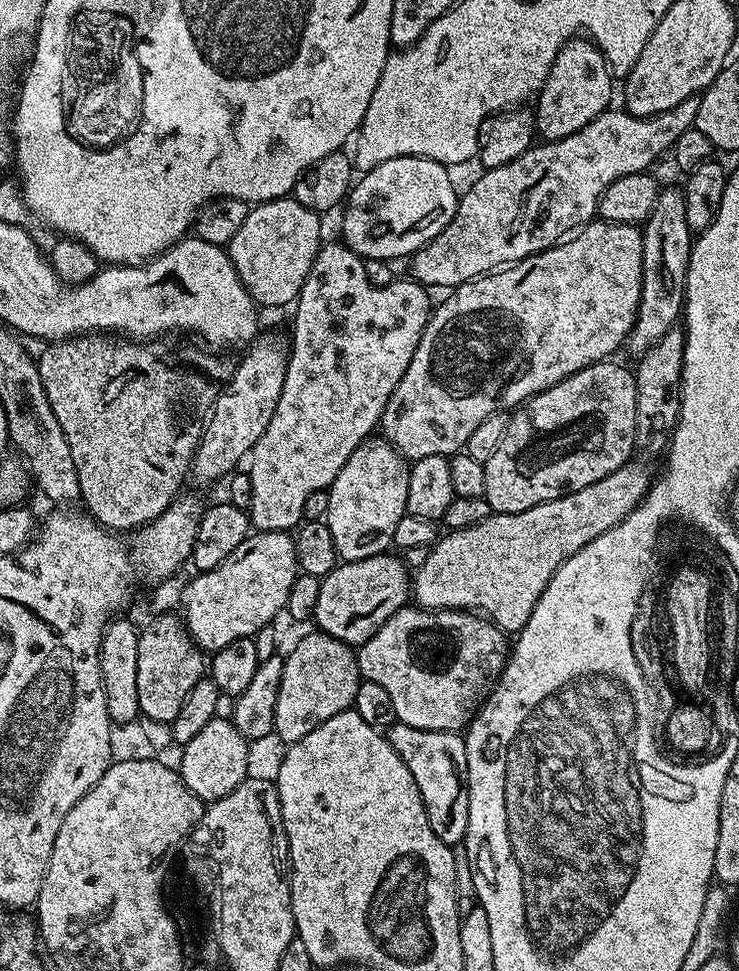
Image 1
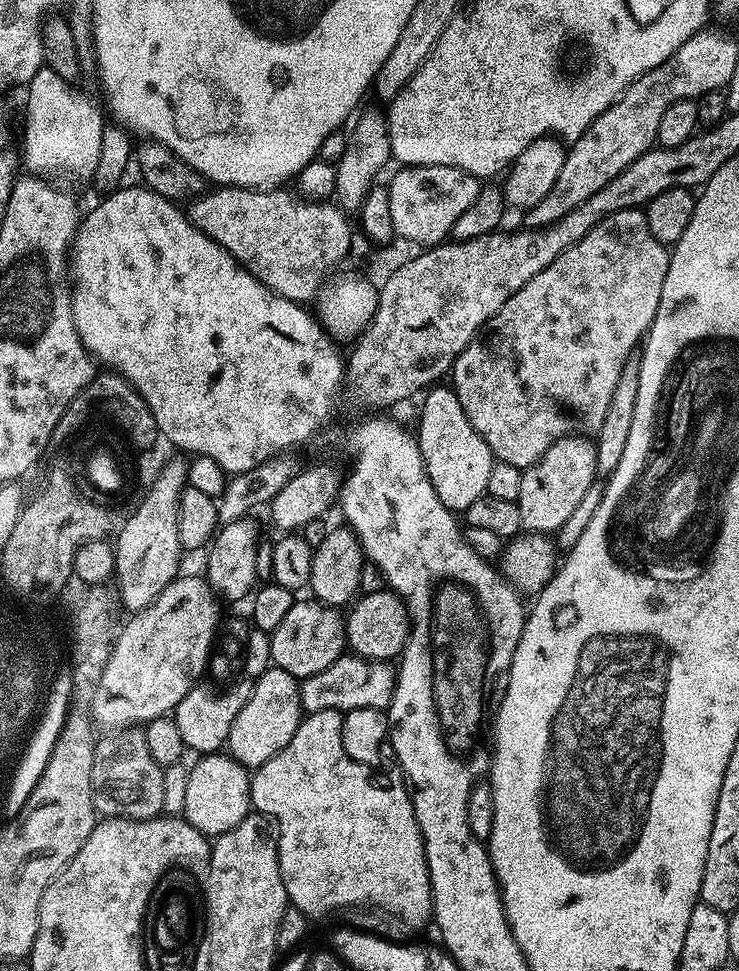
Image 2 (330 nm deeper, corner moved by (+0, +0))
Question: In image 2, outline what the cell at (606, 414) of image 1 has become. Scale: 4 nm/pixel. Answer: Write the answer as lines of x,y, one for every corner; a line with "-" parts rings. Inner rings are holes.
573,434
560,440
537,464
522,471
522,490
516,499
522,514
522,529
528,534
555,534
585,497
596,476
596,445

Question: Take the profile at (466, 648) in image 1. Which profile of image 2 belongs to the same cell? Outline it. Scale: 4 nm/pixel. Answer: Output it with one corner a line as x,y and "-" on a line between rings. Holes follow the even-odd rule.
342,654
326,670
322,670
313,676
303,677
299,681
300,707
305,713
321,712
322,710
334,710
337,708
341,714
359,708
382,708
387,709
392,701
392,690
394,687
394,672
387,663
361,660
355,654

